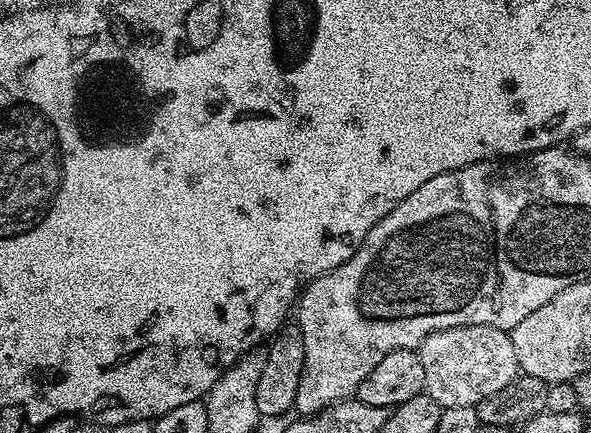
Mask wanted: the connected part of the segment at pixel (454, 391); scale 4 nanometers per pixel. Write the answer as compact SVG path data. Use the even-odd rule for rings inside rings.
M460 326L428 334L421 341L419 353L423 360L424 393L430 394L443 408L476 407L483 400L495 396L495 392L507 388L507 384L511 384L519 374L515 344L511 344L506 331L490 326Z

